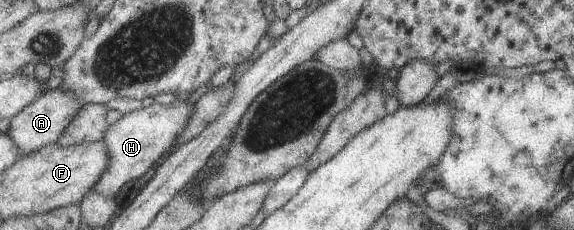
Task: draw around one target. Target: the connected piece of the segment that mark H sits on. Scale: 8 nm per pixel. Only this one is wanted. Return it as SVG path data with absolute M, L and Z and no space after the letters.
M181 97L172 104L154 103L124 114L118 122L109 125L102 139L109 151L108 167L93 186L93 191L114 197L124 183L142 177L150 167L155 167L176 147L177 137L186 129L194 108L195 103L186 103L186 97Z

